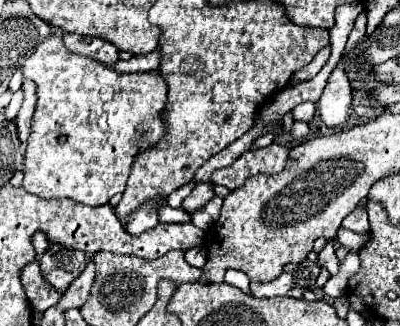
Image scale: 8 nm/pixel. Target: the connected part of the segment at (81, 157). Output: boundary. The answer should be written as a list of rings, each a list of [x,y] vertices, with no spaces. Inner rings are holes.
[[[58,35],[44,39],[32,55],[26,57],[22,71],[24,77],[34,79],[38,85],[38,105],[24,153],[24,189],[42,199],[70,197],[84,205],[104,205],[112,195],[122,193],[138,151],[154,145],[164,133],[160,113],[168,93],[166,81],[152,71],[120,75],[112,67],[66,51]],[[60,135],[68,137],[66,143],[56,143]]]

